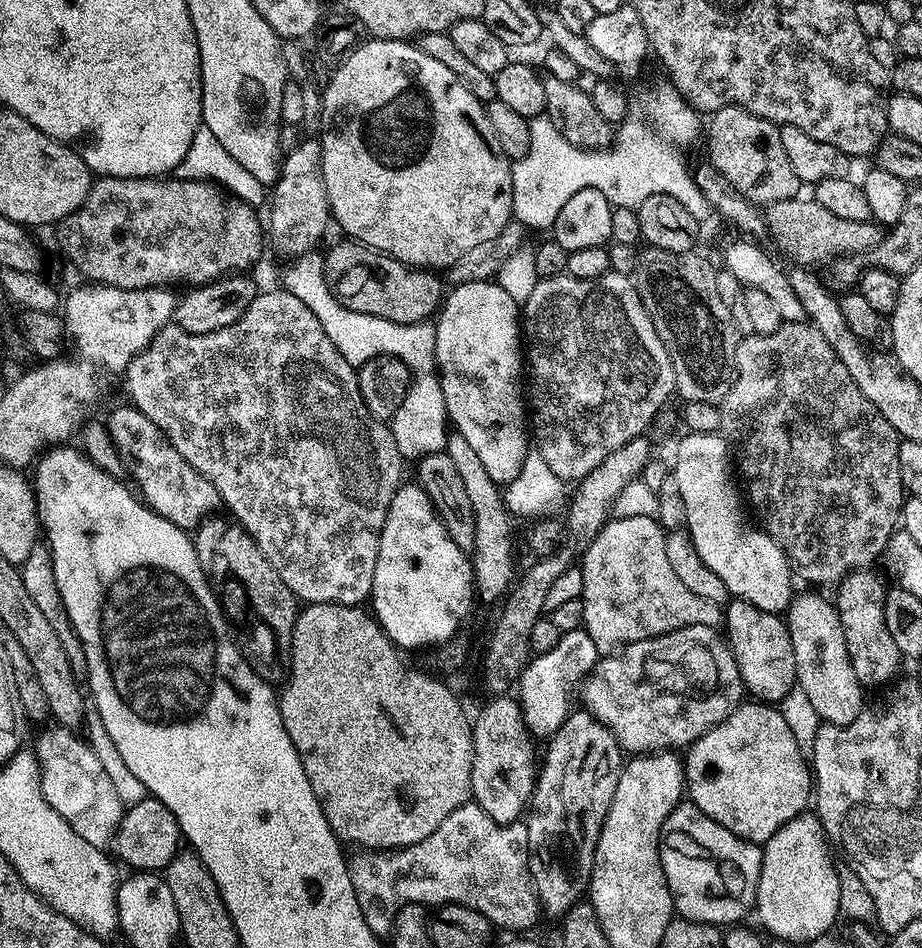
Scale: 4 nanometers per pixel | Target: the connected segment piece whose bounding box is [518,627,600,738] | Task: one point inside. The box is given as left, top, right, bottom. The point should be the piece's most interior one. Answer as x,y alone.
546,684

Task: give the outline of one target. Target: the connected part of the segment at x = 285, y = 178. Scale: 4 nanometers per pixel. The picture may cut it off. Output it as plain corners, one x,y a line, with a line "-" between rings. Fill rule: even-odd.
301,139
300,145
290,150
280,161
280,177
276,180
270,192
272,209
266,216
266,232
270,244
284,256
299,258
311,253
312,248
324,236
328,224
330,228
330,213
326,198
326,182
322,178
322,150
319,139

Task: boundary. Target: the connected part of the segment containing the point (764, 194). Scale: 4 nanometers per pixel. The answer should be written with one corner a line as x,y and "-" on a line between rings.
735,106
731,108
718,109
717,112
711,113
709,120
712,121
710,121
709,124
707,121
706,132
708,128
708,160
710,163
712,163
712,167
710,168
711,171
715,173
715,175
719,176
725,181
725,183
728,184
728,187
730,187
733,192
735,192
739,196
746,197
757,206
767,206
782,199
790,199
792,197
795,197
797,193
801,191
802,185
800,183
800,179
796,177
796,175
794,174
794,169
790,167
790,162
788,161
788,159
786,159
786,150
782,150
782,140
780,138
780,130
777,125
771,124
766,118
750,114
745,110
745,108
737,108

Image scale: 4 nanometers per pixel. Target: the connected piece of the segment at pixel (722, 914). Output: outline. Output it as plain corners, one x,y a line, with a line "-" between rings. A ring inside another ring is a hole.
681,802
666,818
660,831
660,861
666,874
666,886
672,895
673,909
683,919
694,922
706,922
717,926
736,926
747,912
753,911
756,902
756,887
762,866
761,845
751,844
749,840
738,838
718,826
714,818
702,814
698,806
691,802

